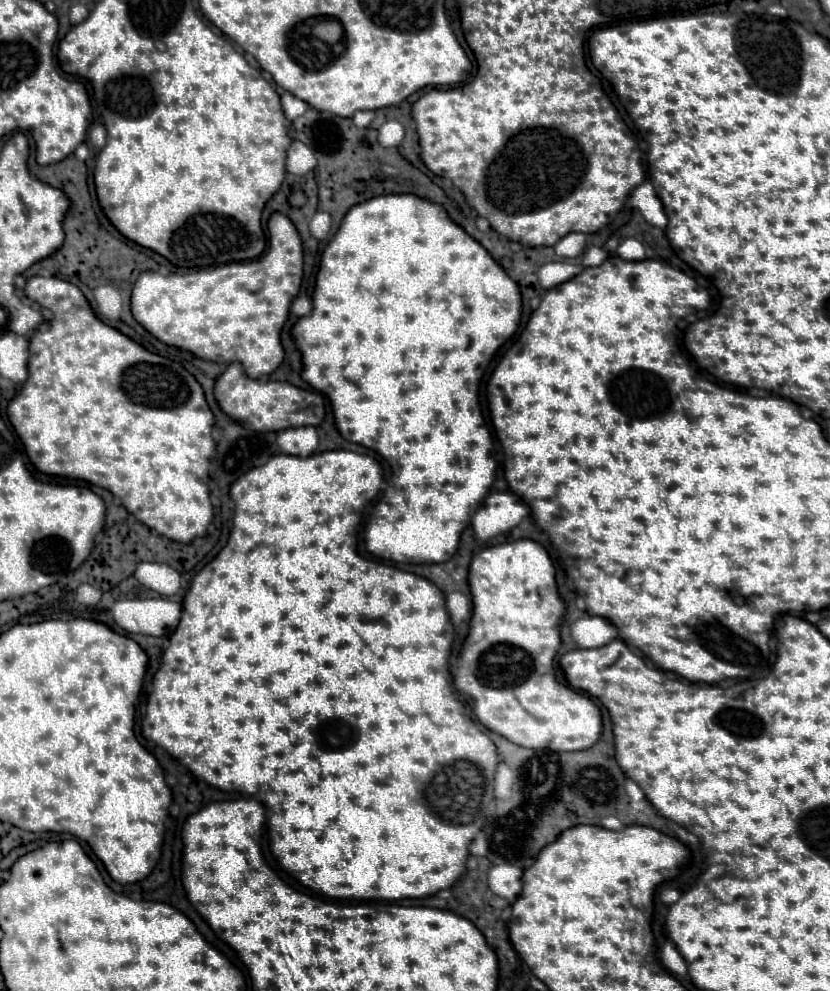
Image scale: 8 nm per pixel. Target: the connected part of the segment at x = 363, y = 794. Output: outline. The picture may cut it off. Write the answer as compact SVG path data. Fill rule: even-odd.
M325 451L325 453L315 453L311 457L295 457L295 455L275 455L271 457L265 465L251 469L249 473L245 473L241 479L237 479L231 485L231 497L235 501L235 517L233 523L235 527L231 529L229 541L225 545L225 549L211 561L207 563L191 581L191 587L183 599L183 615L181 621L175 629L175 633L169 637L169 647L163 651L163 663L159 667L159 671L153 677L153 691L149 695L147 701L147 715L143 719L143 735L151 741L155 741L157 745L161 745L163 749L167 749L175 759L181 761L181 765L185 765L197 779L207 781L213 787L219 787L223 791L235 791L241 793L245 797L251 797L259 803L265 805L267 815L269 815L269 837L271 837L271 851L275 855L275 859L279 861L279 865L289 871L291 875L295 875L305 887L327 895L327 897L335 897L335 899L357 899L357 901L397 901L397 899L421 899L427 895L433 895L441 889L451 887L461 873L465 871L465 863L469 857L469 843L475 839L477 831L483 827L485 823L485 811L489 809L489 805L493 803L493 777L499 765L499 753L495 743L489 739L489 735L485 735L479 725L471 719L465 703L459 699L459 693L455 691L455 687L451 685L449 679L449 657L451 657L451 645L453 645L453 635L455 635L455 627L451 625L451 619L447 615L445 609L445 595L443 591L431 583L429 579L423 579L419 575L401 571L397 567L389 567L383 565L379 561L373 561L371 557L363 557L359 553L359 541L357 541L357 525L361 521L363 509L369 501L373 501L379 491L383 489L385 481L383 481L383 467L379 465L377 459L369 457L369 455L359 455L353 451Z

